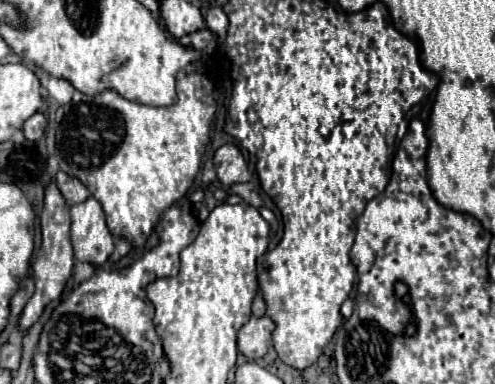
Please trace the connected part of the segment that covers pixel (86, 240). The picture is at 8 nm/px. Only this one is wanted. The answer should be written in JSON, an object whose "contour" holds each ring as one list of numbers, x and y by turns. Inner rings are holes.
{"contour":[[89,196,85,202,71,206,69,212,75,258,95,266,105,264,115,248,115,238,105,224,101,204,93,196]]}

